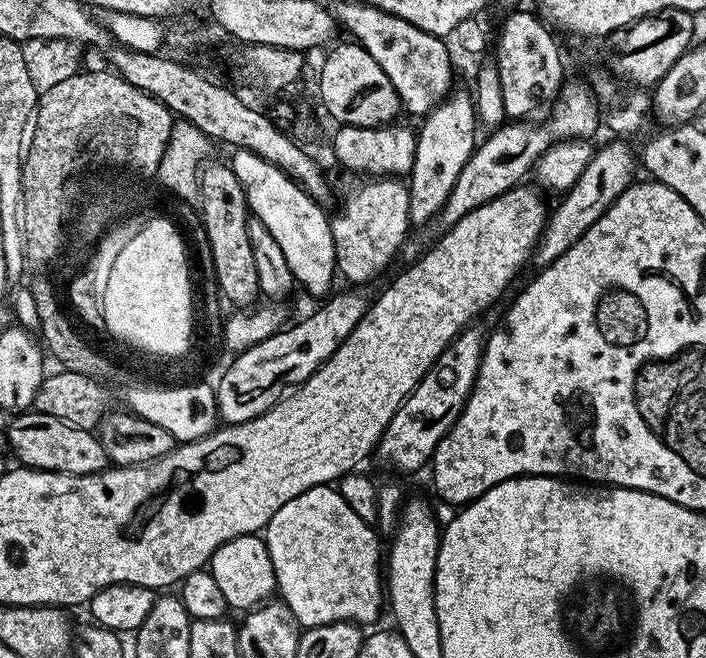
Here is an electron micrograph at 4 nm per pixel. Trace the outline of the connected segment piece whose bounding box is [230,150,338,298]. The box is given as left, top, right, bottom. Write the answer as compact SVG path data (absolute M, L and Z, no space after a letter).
M236 150L232 154L230 166L234 170L238 182L244 187L244 196L248 200L251 215L260 220L262 226L266 226L266 230L270 230L270 234L274 234L274 242L278 242L278 247L282 249L282 254L286 258L288 265L290 265L293 281L299 287L301 284L312 296L327 297L333 291L332 279L337 279L338 276L336 270L336 247L332 237L329 213L316 204L314 198L310 198L310 194L304 192L300 185L278 166L263 161L258 154L252 152Z

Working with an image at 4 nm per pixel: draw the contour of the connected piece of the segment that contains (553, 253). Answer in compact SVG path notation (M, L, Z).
M612 138L609 144L593 151L586 170L582 170L574 186L563 193L561 200L564 201L551 211L548 222L544 225L544 233L540 236L535 250L534 260L535 263L538 262L537 265L550 265L563 252L570 250L570 246L574 246L574 242L578 242L578 238L586 234L586 230L590 230L590 226L594 226L594 222L598 222L598 218L606 214L608 207L634 183L635 176L632 175L635 174L636 168L638 172L638 160L637 157L636 160L632 157L632 148L628 144L631 143Z

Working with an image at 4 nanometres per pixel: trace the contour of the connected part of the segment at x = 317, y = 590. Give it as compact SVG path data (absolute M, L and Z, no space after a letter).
M332 486L308 488L302 494L298 494L298 498L290 498L290 502L286 502L286 506L282 506L282 510L278 510L278 514L274 514L274 518L270 518L267 528L263 529L262 539L270 550L270 562L274 562L278 596L305 629L344 621L367 626L366 624L372 624L379 618L380 607L383 609L386 604L386 588L382 583L382 550L380 554L380 540L376 537L375 531L377 532L377 529L373 525L362 522L362 518L358 518L358 514L354 514L354 510L350 510L350 506L346 506L346 498L342 498L339 491Z

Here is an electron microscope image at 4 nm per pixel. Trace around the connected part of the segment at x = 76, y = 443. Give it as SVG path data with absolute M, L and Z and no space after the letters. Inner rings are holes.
M35 410L17 413L8 424L6 442L10 444L23 467L37 468L44 472L60 472L71 476L85 476L102 472L110 461L95 431L62 422L53 415Z

